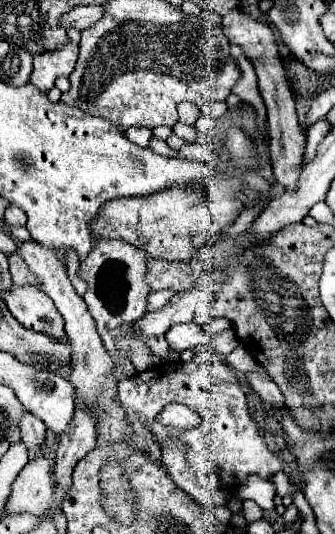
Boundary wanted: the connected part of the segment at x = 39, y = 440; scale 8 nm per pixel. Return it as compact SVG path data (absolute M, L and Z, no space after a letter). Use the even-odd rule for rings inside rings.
M25 411L25 415L21 415L21 441L29 447L29 451L35 451L39 447L43 447L45 443L45 423L41 419L37 419L33 413Z

